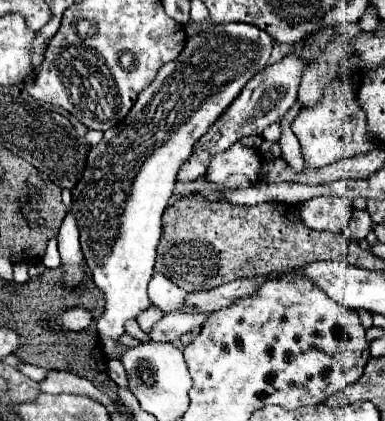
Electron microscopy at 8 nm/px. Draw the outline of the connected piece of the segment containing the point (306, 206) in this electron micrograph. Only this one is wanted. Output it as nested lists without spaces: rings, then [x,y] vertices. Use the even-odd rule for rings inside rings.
[[[340,196],[310,198],[302,204],[300,210],[300,218],[308,228],[334,234],[342,234],[348,228],[350,216],[352,216],[352,200]]]

